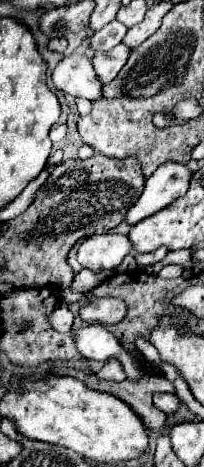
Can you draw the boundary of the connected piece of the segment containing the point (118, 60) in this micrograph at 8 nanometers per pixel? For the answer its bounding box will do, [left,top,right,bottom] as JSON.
[92,44,132,84]

